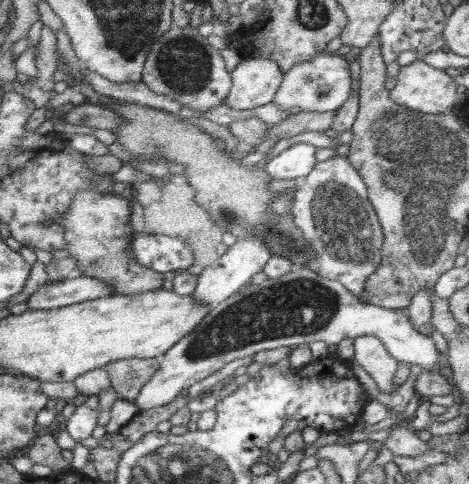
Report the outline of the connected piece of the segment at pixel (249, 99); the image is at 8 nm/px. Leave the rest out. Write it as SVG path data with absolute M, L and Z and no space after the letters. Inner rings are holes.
M262 57L244 58L231 75L232 86L223 103L238 110L272 102L284 78L277 62Z

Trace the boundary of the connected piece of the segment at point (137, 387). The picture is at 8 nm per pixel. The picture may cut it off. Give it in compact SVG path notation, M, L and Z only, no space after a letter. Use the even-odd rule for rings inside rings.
M154 358L114 359L104 365L111 380L111 388L117 395L127 401L133 401L138 396L142 386L153 377L158 370L159 360Z

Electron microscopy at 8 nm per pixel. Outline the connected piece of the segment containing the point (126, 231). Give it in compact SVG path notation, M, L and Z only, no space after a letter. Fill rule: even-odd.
M84 190L78 192L70 211L65 214L63 219L63 226L66 230L65 240L67 241L67 246L64 249L78 260L77 269L83 272L82 276L98 278L108 283L108 285L112 285L114 294L118 295L132 295L152 291L162 287L165 280L164 274L137 264L129 254L129 243L133 240L129 236L133 233L132 229L127 226L131 218L131 211L130 204L121 196L115 194L100 195L92 190Z

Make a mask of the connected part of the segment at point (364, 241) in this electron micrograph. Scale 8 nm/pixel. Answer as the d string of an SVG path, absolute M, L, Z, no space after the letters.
M336 155L322 163L316 163L308 176L299 183L291 216L315 256L310 262L306 262L306 268L323 278L342 283L354 296L362 296L369 277L382 265L384 236L377 214L369 202L367 186L347 157Z

